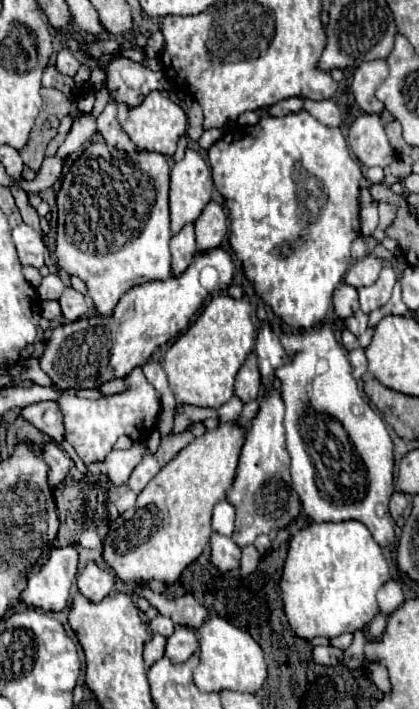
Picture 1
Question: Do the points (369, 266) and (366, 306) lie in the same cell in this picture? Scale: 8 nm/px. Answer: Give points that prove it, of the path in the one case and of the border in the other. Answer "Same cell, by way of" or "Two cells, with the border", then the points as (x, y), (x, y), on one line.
Two cells, with the border (357, 290), (374, 285), (374, 283), (376, 283), (376, 281), (378, 280), (381, 270), (383, 269), (383, 266), (385, 264)

